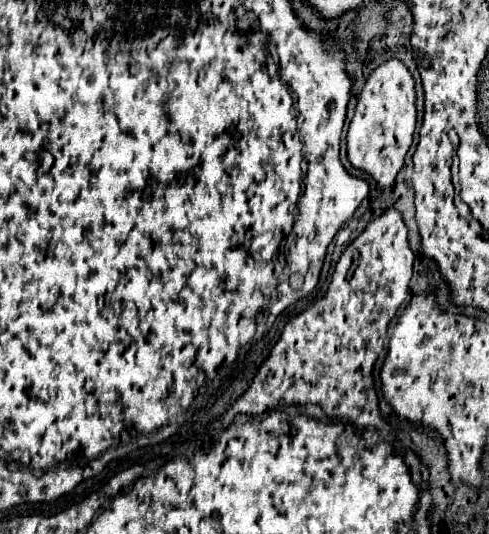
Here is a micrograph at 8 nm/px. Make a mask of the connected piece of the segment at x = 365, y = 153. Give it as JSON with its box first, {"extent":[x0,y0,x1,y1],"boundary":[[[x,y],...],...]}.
{"extent":[347,60,415,188],"boundary":[[[387,60],[377,66],[367,84],[361,90],[355,116],[347,132],[349,162],[357,170],[365,170],[373,176],[379,188],[393,186],[397,172],[403,166],[403,158],[411,146],[415,130],[415,82],[401,60]]]}

